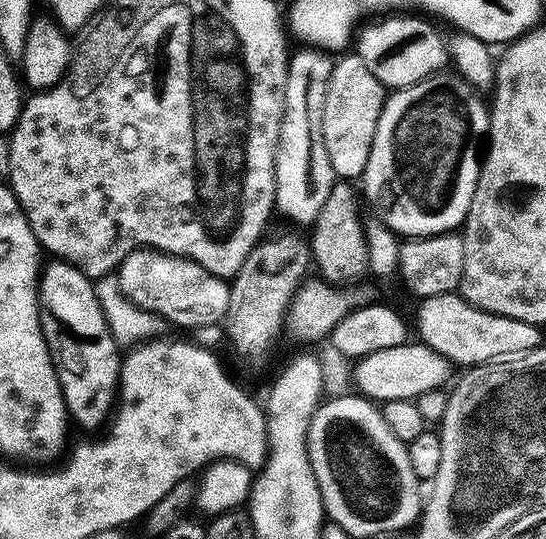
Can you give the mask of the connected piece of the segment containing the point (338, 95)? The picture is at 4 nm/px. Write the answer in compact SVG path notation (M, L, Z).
M343 54L335 62L328 97L324 101L324 149L328 149L328 161L332 161L332 169L339 180L358 181L365 176L387 98L387 87L376 81L372 69L364 65L358 54Z

